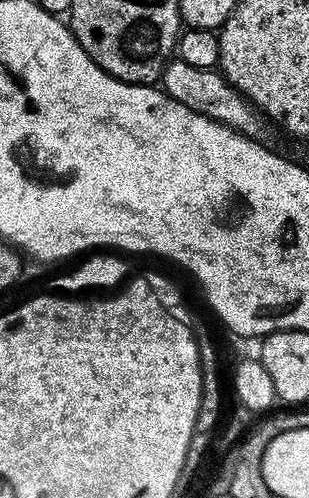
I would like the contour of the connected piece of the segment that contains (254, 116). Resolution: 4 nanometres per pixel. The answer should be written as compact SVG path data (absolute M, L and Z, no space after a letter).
M179 59L169 60L164 66L162 88L169 97L173 97L182 107L190 107L198 115L206 115L226 127L235 129L243 137L263 138L266 118L256 106L250 104L216 69L190 67L190 63Z

